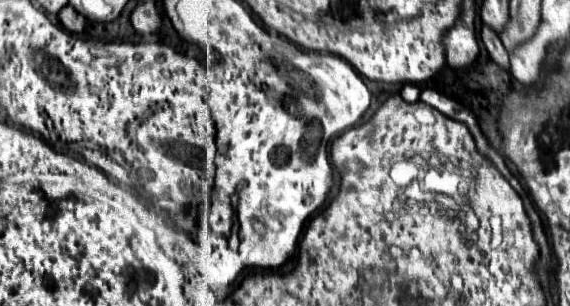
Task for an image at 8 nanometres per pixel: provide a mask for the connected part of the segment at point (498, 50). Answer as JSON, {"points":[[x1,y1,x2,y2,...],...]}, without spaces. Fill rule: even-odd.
{"points":[[482,27,482,33,480,33,480,37,482,37,482,41,484,41,484,45,486,45,486,49,488,49,488,53,490,53,490,57,492,57,492,61,494,63,498,63,502,69,510,69,510,61,508,61,508,51,504,49,504,45,502,45,502,41,500,41,500,37,490,29,490,27]]}

